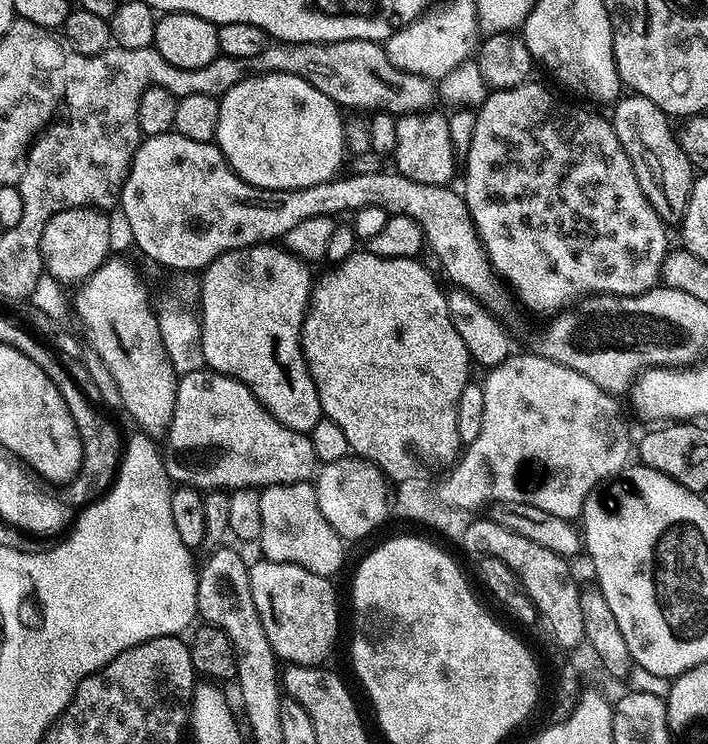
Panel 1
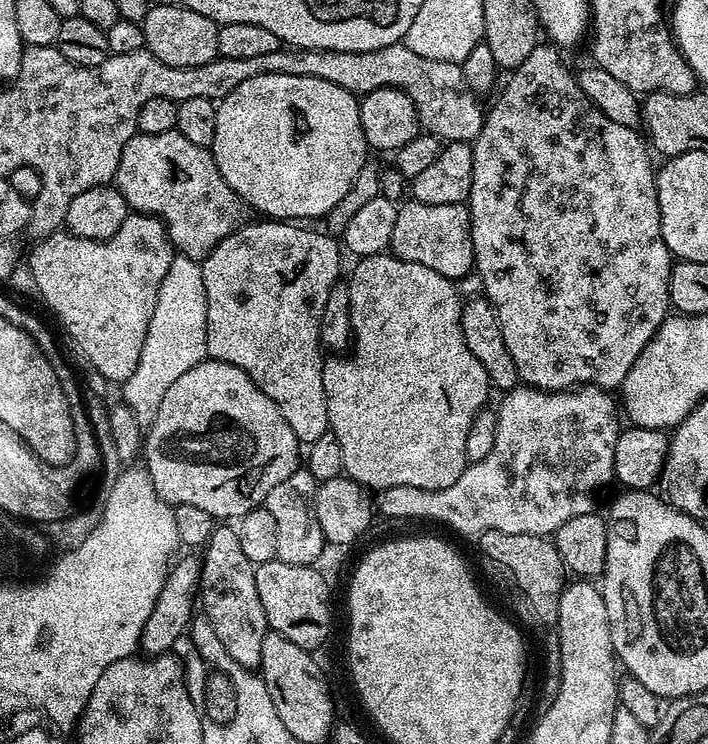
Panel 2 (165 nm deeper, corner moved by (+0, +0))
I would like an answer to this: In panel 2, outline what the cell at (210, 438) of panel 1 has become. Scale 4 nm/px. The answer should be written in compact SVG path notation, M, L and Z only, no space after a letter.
M206 358L198 366L186 370L186 374L182 374L182 378L178 378L178 382L174 382L174 386L166 390L162 398L162 406L158 406L158 418L154 418L154 422L146 429L146 435L143 437L142 460L154 482L154 490L165 502L173 506L178 504L199 506L217 521L228 522L231 521L228 520L231 516L239 518L250 510L261 507L264 499L270 494L270 490L274 490L278 482L286 482L286 478L290 478L290 474L294 474L297 468L301 467L302 445L300 439L294 434L294 430L290 430L286 418L282 418L278 406L274 406L274 402L270 402L270 398L266 398L266 394L258 390L258 386L254 386L254 382L245 372L238 370L238 366L230 366L221 360Z

